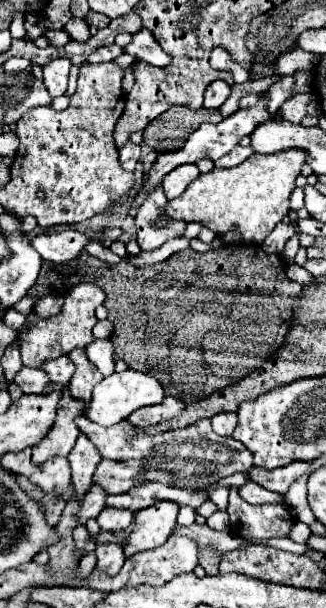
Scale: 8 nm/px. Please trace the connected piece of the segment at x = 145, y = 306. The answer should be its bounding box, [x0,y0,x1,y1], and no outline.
[27,243,303,403]

